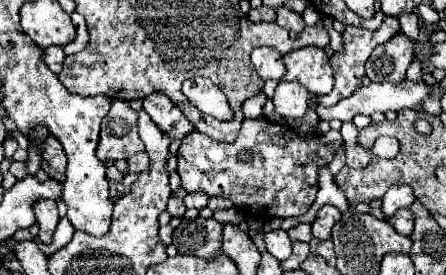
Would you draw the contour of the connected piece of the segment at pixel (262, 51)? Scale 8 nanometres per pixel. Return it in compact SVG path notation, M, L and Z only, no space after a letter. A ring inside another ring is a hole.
M259 47L259 49L253 49L251 53L251 63L255 65L259 77L263 81L267 79L275 79L275 81L283 81L283 75L285 75L285 65L281 61L281 55L271 49L271 47Z

